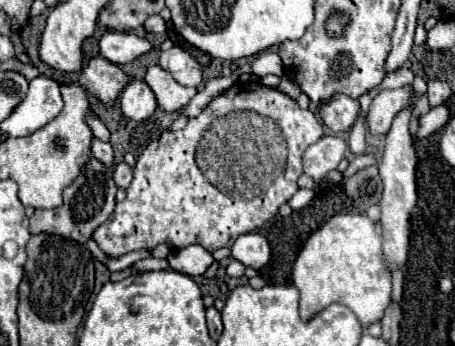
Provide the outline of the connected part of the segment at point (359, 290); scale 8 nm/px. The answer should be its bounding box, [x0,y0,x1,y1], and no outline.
[291,213,391,327]

